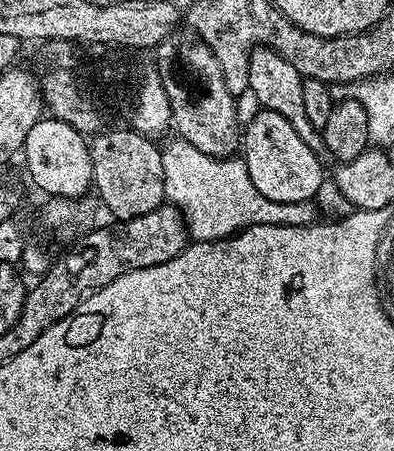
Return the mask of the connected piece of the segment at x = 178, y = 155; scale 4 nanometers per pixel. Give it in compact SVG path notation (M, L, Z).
M174 140L163 149L163 193L164 198L181 212L192 240L223 240L249 226L303 226L314 222L315 207L311 201L276 203L261 195L253 187L253 179L249 179L247 164L238 156L205 155L205 151L197 151L193 143Z

